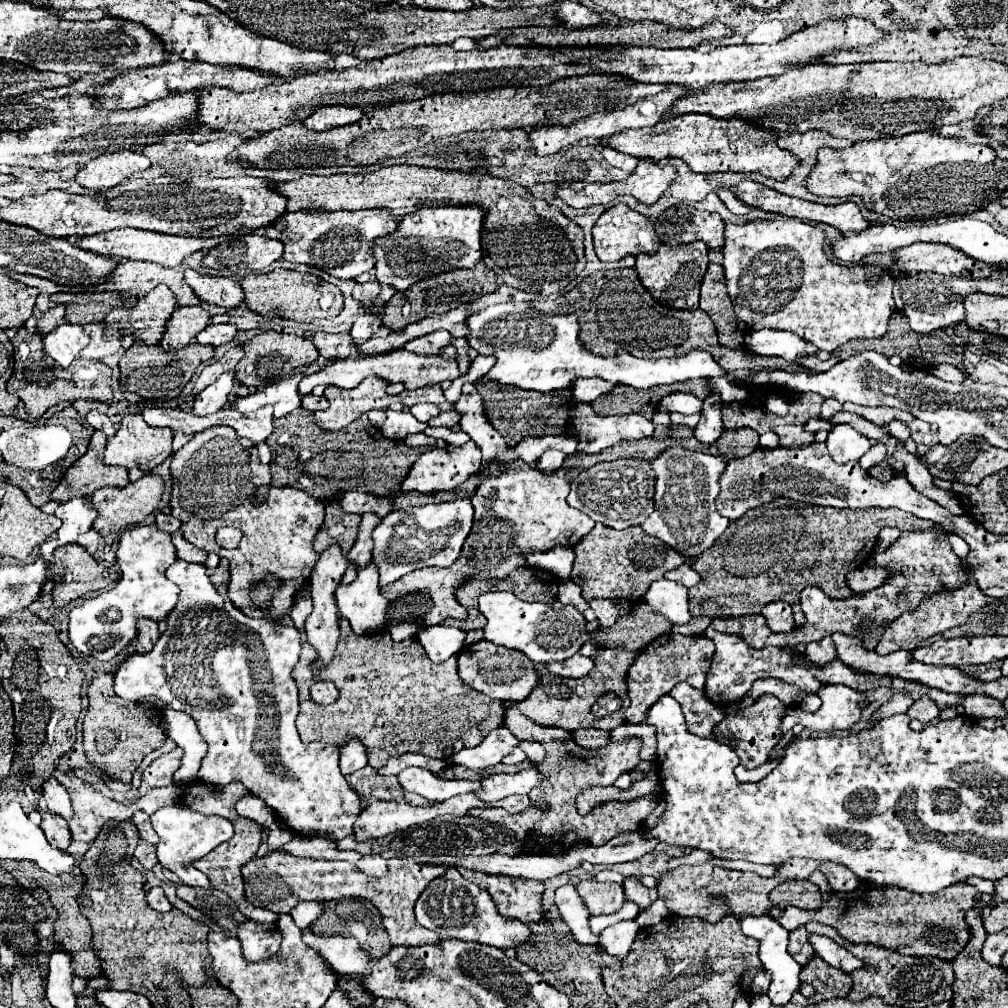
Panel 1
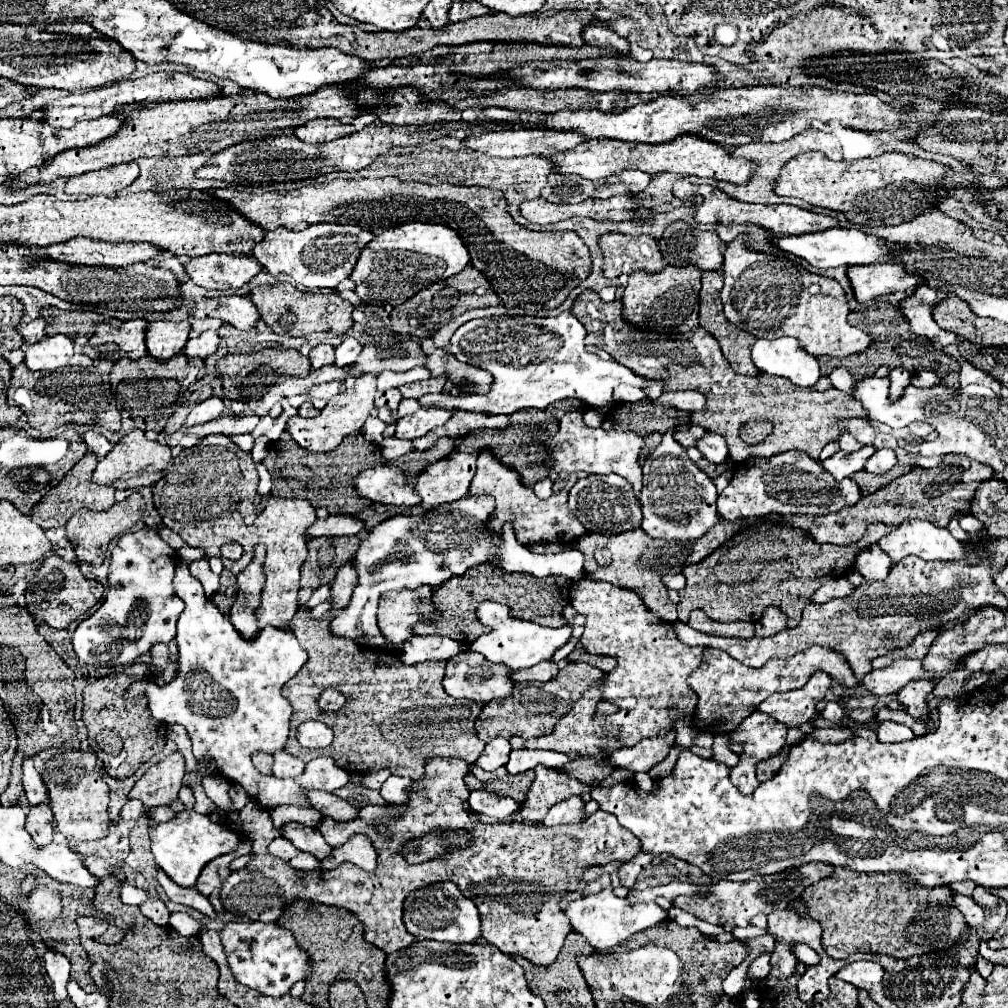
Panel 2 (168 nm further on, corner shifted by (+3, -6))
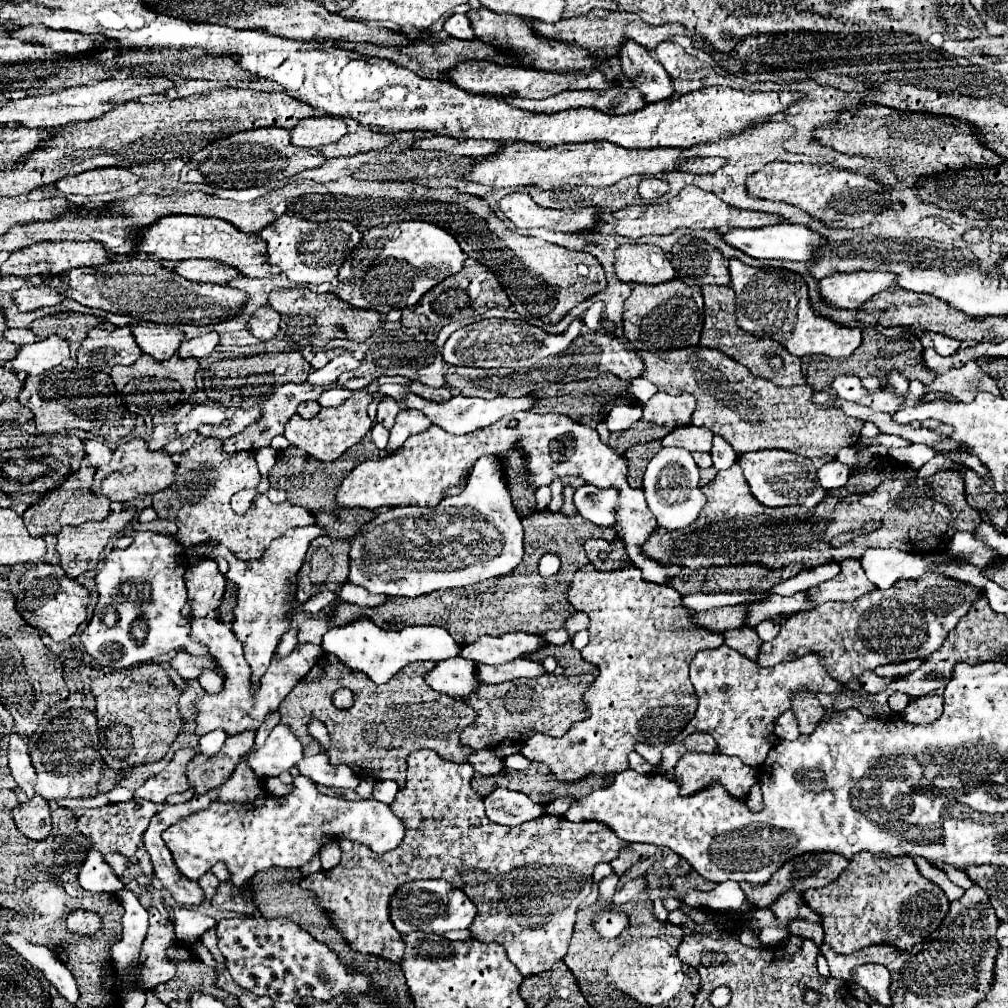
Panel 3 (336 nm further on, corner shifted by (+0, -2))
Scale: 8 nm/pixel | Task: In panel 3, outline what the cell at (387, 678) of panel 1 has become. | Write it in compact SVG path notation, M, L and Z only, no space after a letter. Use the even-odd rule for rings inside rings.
M324 654L314 664L314 668L302 678L302 682L298 682L294 686L294 690L282 700L278 710L282 714L282 722L288 724L290 730L302 742L304 756L314 756L314 754L324 752L330 758L330 764L334 764L334 766L346 764L358 774L358 778L366 778L370 774L378 780L394 780L402 788L406 784L406 758L410 752L420 750L420 748L430 748L438 756L442 756L450 762L464 762L464 758L470 754L470 748L462 746L458 738L460 738L462 730L466 726L470 726L470 722L474 722L474 710L468 704L464 704L462 700L452 700L448 694L432 690L424 682L424 674L432 668L434 668L434 662L414 662L410 666L404 666L390 682L378 686L370 678L366 678L366 674L352 672L344 664L340 664L332 654ZM336 688L352 690L354 704L350 708L338 710L332 704L332 694L336 692ZM314 718L320 720L328 728L328 734L330 734L330 746L328 748L320 748L320 744L308 734L308 722ZM372 726L376 728L376 742L374 744L372 744L370 732L368 732Z

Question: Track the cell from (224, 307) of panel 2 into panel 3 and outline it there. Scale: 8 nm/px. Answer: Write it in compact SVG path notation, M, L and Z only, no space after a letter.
M264 306L250 318L248 328L256 338L268 342L278 334L278 324L280 324L280 314L270 306Z

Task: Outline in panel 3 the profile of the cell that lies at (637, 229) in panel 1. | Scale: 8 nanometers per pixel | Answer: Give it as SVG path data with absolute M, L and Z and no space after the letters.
M622 244L614 268L616 276L630 284L662 284L676 278L666 254L652 244Z

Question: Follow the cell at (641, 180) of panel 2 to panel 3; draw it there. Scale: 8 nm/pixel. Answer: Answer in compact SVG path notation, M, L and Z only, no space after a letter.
M650 176L640 182L640 198L644 198L644 200L656 200L656 198L664 196L666 192L670 192L670 186L662 178Z

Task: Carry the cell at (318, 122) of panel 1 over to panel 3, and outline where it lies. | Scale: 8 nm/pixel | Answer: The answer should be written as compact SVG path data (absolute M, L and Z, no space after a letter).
M322 116L322 118L302 118L290 130L290 142L298 148L316 148L340 140L346 134L346 124L342 118Z

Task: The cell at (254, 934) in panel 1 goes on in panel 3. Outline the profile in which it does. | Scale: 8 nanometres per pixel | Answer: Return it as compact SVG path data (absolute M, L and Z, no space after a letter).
M224 918L216 926L218 932L218 948L226 960L226 968L230 976L246 990L258 994L258 996L270 996L272 1000L294 1000L294 996L312 996L322 1002L330 1002L348 994L362 994L366 998L372 998L378 1004L386 1004L386 992L376 988L368 976L358 972L356 968L344 964L334 950L312 938L306 930L302 930L298 924L290 922L288 918Z

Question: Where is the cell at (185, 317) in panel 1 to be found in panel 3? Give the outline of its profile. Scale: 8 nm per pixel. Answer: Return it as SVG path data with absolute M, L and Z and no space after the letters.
M132 326L136 344L144 354L150 354L156 360L168 360L176 354L178 346L184 340L184 334L178 326Z

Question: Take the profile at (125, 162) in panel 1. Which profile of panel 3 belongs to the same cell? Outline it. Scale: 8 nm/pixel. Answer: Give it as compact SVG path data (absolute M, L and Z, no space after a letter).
M98 168L98 170L66 176L58 180L54 186L66 196L68 194L90 196L90 194L102 194L102 192L116 192L134 182L138 182L138 178L128 168Z

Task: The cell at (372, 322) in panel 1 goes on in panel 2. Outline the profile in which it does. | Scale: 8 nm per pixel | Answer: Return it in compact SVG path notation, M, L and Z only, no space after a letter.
M345 336L345 340L335 348L335 364L337 366L347 366L353 364L357 360L357 356L361 354L363 344L357 338Z

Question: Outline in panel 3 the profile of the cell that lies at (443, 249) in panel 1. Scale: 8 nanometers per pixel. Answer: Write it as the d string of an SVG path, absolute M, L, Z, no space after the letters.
M410 220L388 224L386 228L370 228L338 268L336 296L354 308L388 314L396 308L414 306L438 282L460 272L464 260L466 256L458 242L440 226Z

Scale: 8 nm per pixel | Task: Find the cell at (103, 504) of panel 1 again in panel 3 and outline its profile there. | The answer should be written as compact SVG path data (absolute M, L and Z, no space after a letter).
M128 508L128 510L122 510L118 514L110 514L108 518L98 520L98 522L86 522L82 526L64 526L56 536L58 538L56 552L60 556L60 566L68 574L68 578L76 578L88 570L94 570L98 560L100 560L102 550L108 544L108 540L114 538L118 532L122 532L124 526L134 518L134 514L136 514L136 510Z

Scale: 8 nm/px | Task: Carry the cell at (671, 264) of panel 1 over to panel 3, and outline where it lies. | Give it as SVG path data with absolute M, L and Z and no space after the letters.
M670 280L658 286L646 286L646 284L634 284L634 290L630 298L624 302L624 338L628 342L630 350L674 350L674 348L688 348L698 346L700 332L704 324L704 300L702 292L696 286L686 286L682 280Z

